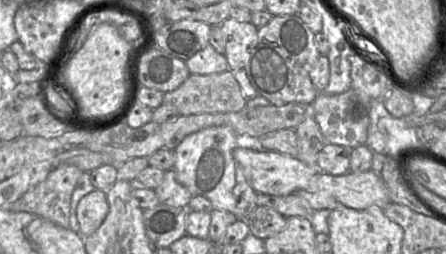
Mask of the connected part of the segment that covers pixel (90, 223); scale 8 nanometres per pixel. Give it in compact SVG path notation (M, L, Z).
M94 189L83 196L76 207L76 218L82 237L93 234L103 223L109 212L106 192Z

